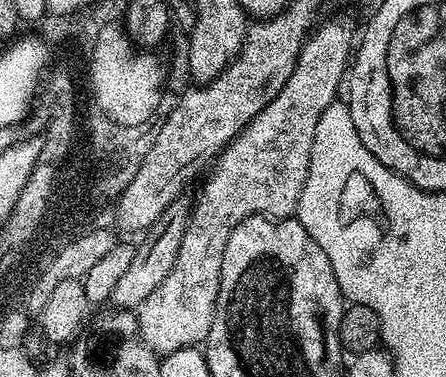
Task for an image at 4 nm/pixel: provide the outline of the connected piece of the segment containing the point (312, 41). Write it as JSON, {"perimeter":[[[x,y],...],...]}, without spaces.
{"perimeter":[[[327,21],[317,29],[299,48],[295,66],[285,87],[281,87],[279,94],[241,132],[236,133],[223,152],[214,158],[213,168],[206,174],[207,182],[204,183],[199,198],[194,198],[191,206],[191,218],[185,227],[185,233],[181,235],[181,245],[173,269],[165,275],[157,291],[153,291],[153,295],[149,295],[149,299],[145,299],[145,303],[137,310],[139,337],[156,355],[199,347],[206,342],[209,327],[213,327],[221,283],[221,259],[225,255],[225,243],[229,243],[233,227],[237,227],[237,223],[241,223],[241,219],[246,217],[266,215],[272,219],[287,219],[296,212],[299,196],[305,187],[317,123],[325,107],[332,105],[340,96],[341,86],[353,57],[353,42],[357,37],[347,21]]]}

